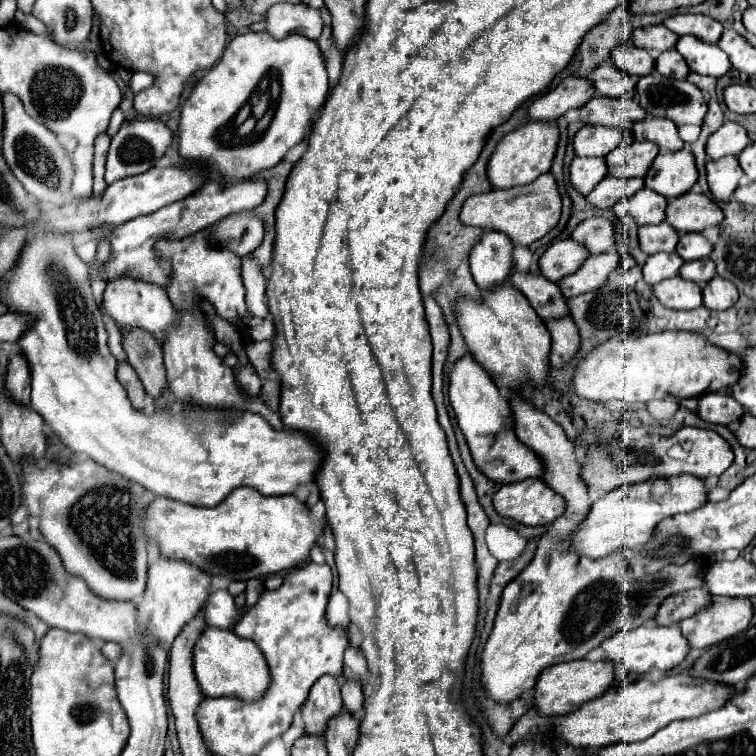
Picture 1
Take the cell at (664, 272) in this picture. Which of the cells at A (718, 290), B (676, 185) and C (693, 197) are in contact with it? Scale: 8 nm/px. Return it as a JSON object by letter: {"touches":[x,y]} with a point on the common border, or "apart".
{"A":"apart","B":"apart","C":"apart"}

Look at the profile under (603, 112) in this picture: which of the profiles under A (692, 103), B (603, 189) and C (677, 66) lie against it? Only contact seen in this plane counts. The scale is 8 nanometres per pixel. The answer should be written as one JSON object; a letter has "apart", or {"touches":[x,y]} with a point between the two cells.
{"A":{"touches":[642,107]},"B":"apart","C":"apart"}

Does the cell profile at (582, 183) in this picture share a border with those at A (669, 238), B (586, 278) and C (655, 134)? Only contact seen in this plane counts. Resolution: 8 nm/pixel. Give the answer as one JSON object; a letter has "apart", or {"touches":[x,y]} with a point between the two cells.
{"A":"apart","B":"apart","C":"apart"}

